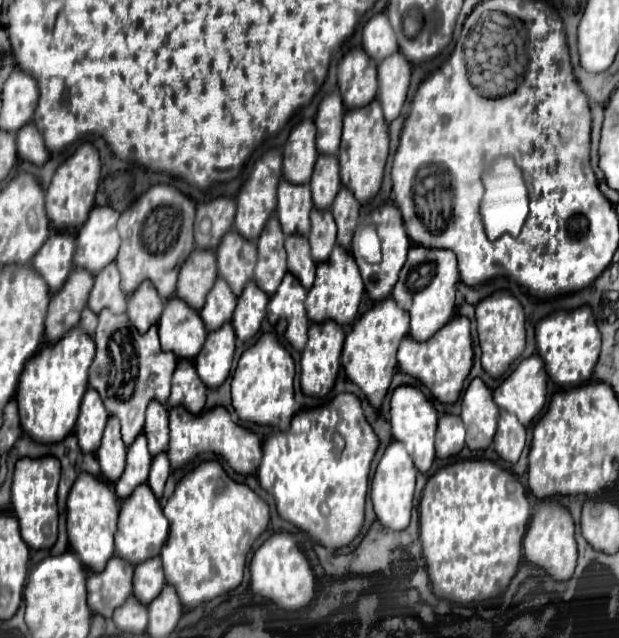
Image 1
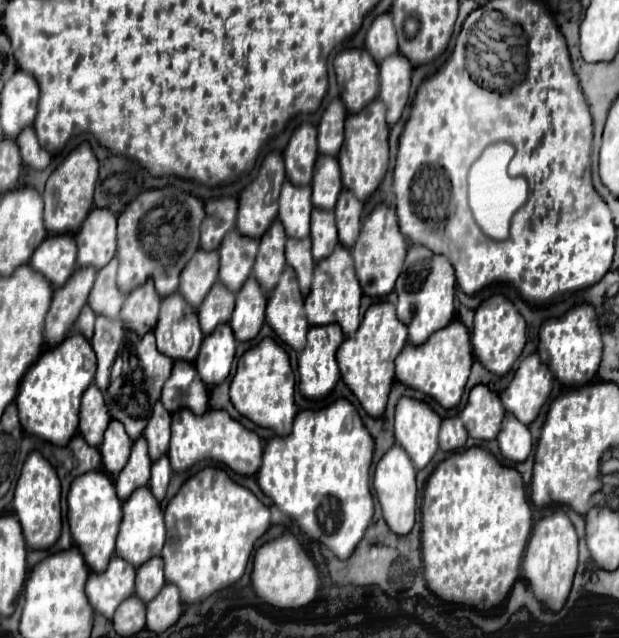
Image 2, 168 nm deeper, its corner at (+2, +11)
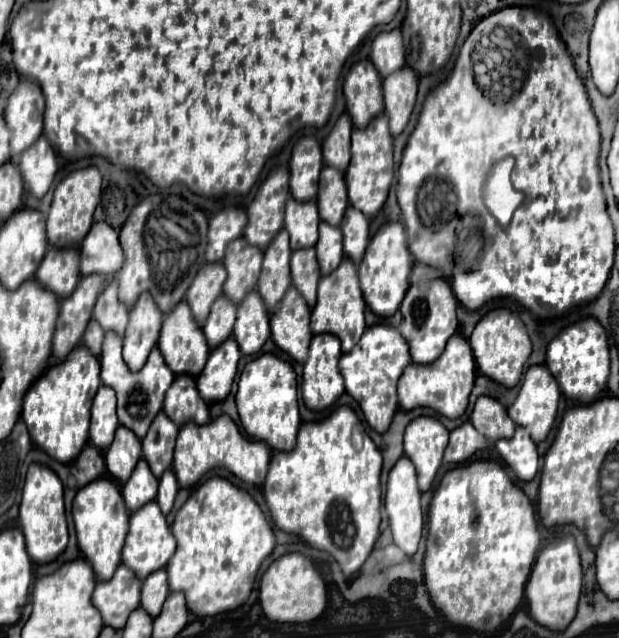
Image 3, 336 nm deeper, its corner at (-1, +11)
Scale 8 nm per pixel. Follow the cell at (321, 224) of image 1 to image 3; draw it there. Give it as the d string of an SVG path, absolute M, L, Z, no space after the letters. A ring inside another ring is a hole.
M327 222L319 224L319 240L315 244L317 260L321 274L327 276L327 272L333 272L339 266L339 260L343 260L343 234L339 226L331 226Z

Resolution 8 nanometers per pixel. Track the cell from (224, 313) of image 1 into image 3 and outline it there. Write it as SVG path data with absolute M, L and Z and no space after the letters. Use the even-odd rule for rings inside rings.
M219 296L219 300L215 300L209 318L203 324L203 334L207 336L207 344L211 344L211 348L215 348L215 344L221 344L223 340L227 340L227 336L231 336L235 312L237 306L227 296Z

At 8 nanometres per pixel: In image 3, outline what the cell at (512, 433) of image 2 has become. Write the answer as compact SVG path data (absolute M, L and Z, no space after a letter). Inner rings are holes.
M517 426L513 438L499 440L495 448L501 454L501 458L515 470L517 478L533 480L533 476L539 470L539 454L527 428Z

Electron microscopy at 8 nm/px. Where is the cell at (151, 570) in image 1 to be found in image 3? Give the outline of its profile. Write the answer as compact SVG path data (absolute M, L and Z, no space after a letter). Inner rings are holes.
M161 568L159 572L153 572L151 576L147 576L143 580L143 588L141 588L141 606L147 610L149 616L157 616L159 608L163 606L163 600L169 594L169 586L167 586L167 572Z

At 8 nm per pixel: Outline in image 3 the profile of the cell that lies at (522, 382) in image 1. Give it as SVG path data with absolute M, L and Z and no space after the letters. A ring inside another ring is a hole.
M529 366L515 402L507 408L515 424L525 426L535 442L547 438L559 406L559 384L547 366Z

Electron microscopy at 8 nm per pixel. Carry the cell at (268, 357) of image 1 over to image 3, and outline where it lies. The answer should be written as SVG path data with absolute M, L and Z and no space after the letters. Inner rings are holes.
M261 354L259 358L245 364L237 384L237 410L241 424L247 434L267 442L273 450L289 452L295 448L297 430L301 426L297 408L297 376L291 364L277 358L275 354Z

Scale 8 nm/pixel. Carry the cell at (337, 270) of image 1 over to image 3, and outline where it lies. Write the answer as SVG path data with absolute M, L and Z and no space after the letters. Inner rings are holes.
M345 256L331 274L319 280L317 304L311 310L311 330L313 334L325 334L325 332L335 334L341 340L341 350L349 352L359 342L359 336L365 330L363 312L365 312L365 300L359 288L359 280L355 276L355 264Z

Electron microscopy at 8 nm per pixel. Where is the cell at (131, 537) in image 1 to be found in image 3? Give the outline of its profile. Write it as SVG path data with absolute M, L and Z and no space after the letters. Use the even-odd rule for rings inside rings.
M147 502L143 508L139 508L139 512L131 514L129 532L123 546L123 564L127 564L139 576L139 580L145 580L151 572L165 568L173 552L175 552L175 538L157 502Z

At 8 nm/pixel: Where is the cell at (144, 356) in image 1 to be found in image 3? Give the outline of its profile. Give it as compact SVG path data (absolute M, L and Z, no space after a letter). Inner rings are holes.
M109 330L105 332L105 340L103 340L103 350L101 350L101 382L109 388L115 390L117 394L117 416L119 422L127 428L131 428L139 438L143 438L147 434L147 428L151 424L151 420L157 416L157 412L163 408L163 396L167 392L167 388L171 386L171 382L175 380L175 374L171 372L171 368L167 368L159 348L155 346L145 362L145 366L139 372L131 372L121 356L121 346L123 346L123 338Z

